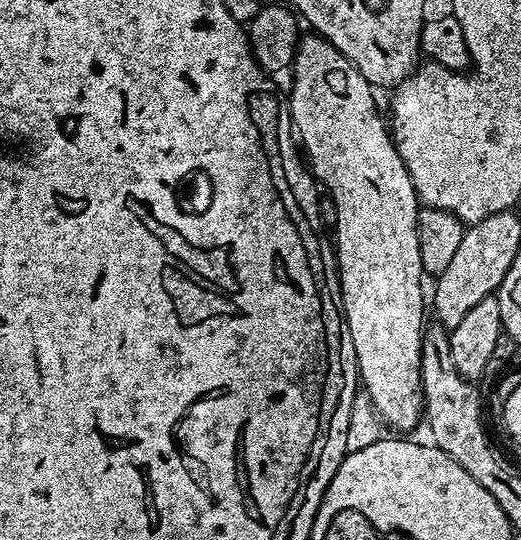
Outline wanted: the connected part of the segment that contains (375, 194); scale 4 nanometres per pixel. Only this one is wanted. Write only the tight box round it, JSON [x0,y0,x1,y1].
[287,35,427,431]

